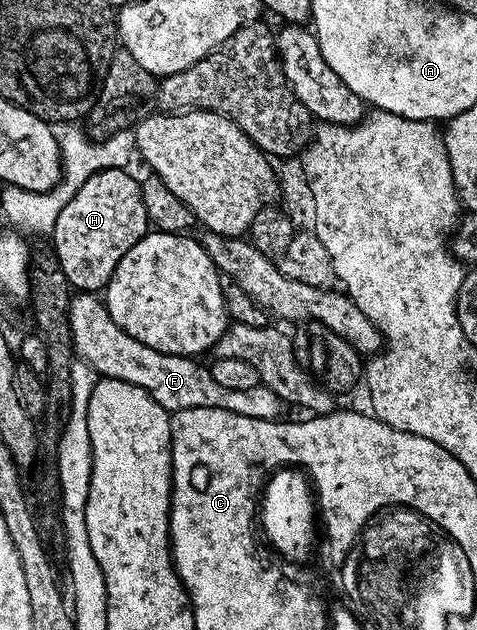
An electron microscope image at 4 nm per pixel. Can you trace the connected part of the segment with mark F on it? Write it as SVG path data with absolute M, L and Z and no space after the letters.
M77 292L68 307L68 324L72 329L72 348L75 356L84 361L93 373L101 378L113 377L142 387L169 415L194 407L210 407L222 411L234 411L234 415L246 415L250 419L277 420L281 416L282 402L270 387L259 385L246 391L233 391L221 387L214 380L207 364L182 355L170 355L138 343L134 335L126 335L110 315L107 304L97 294Z

